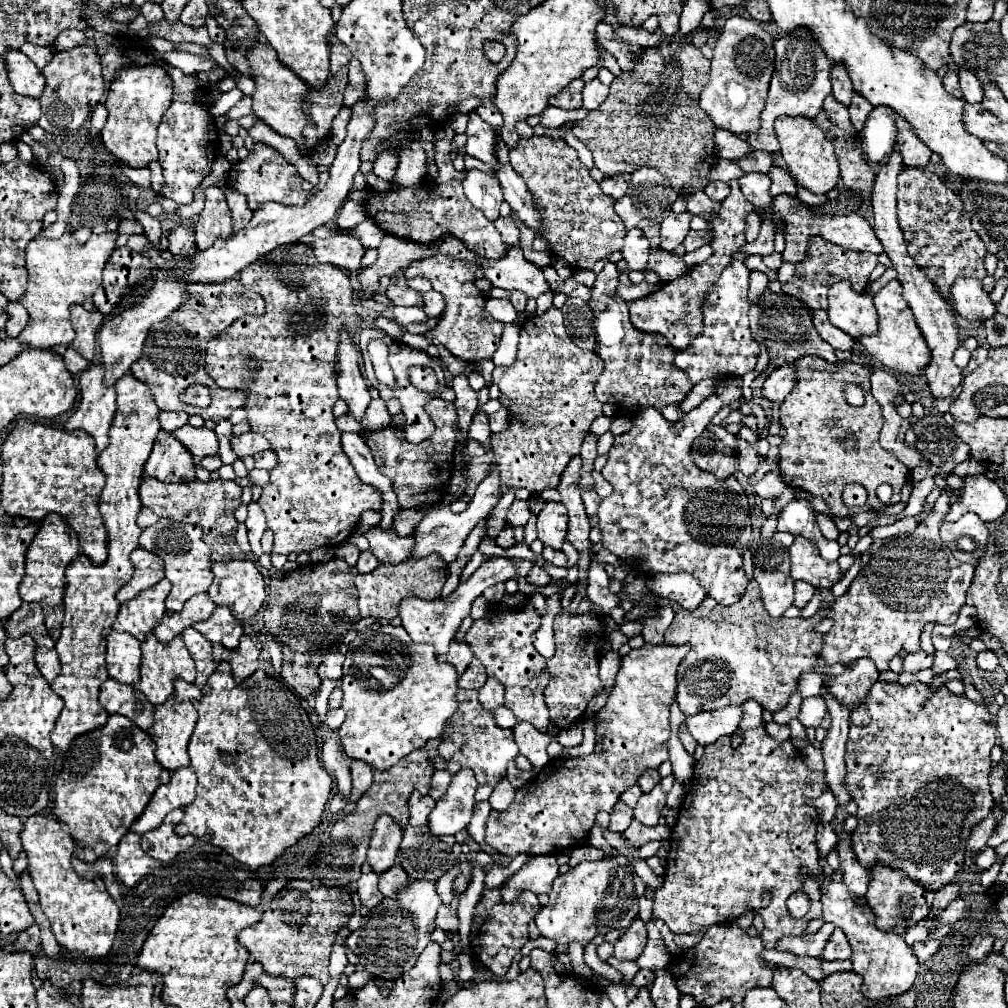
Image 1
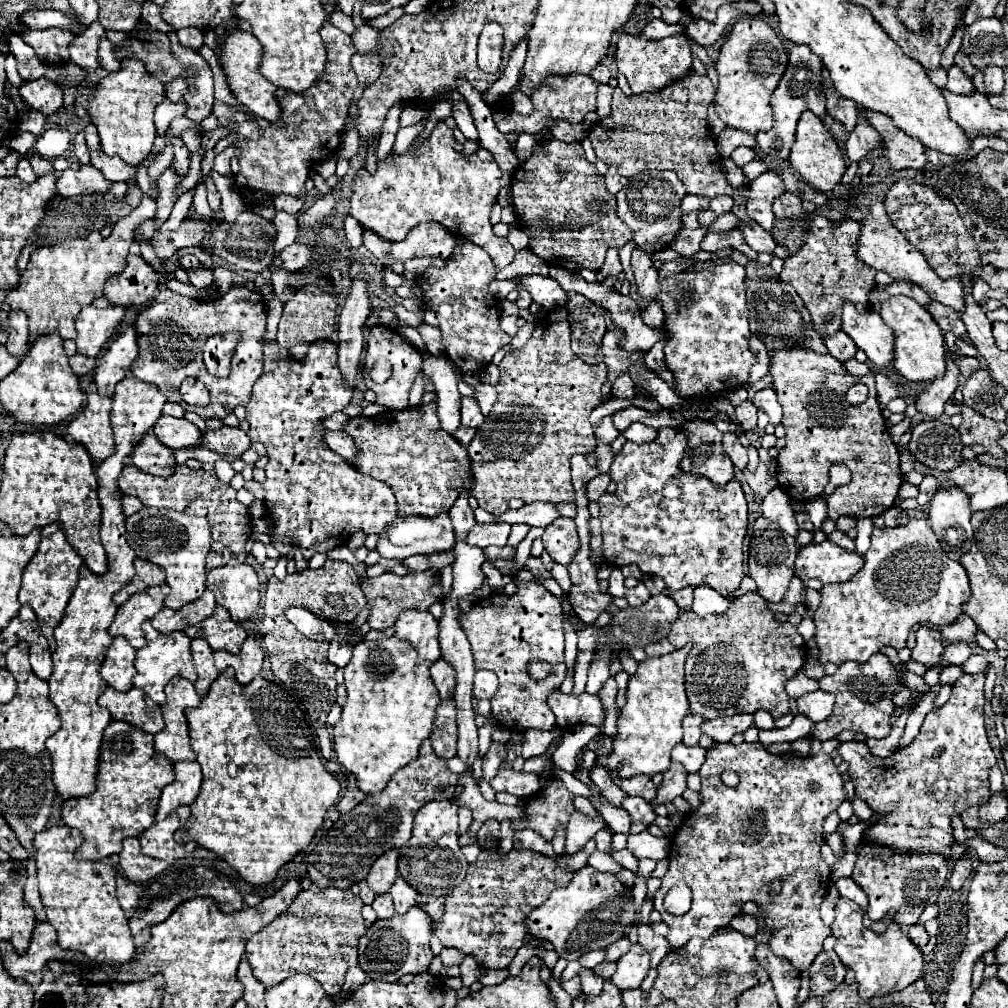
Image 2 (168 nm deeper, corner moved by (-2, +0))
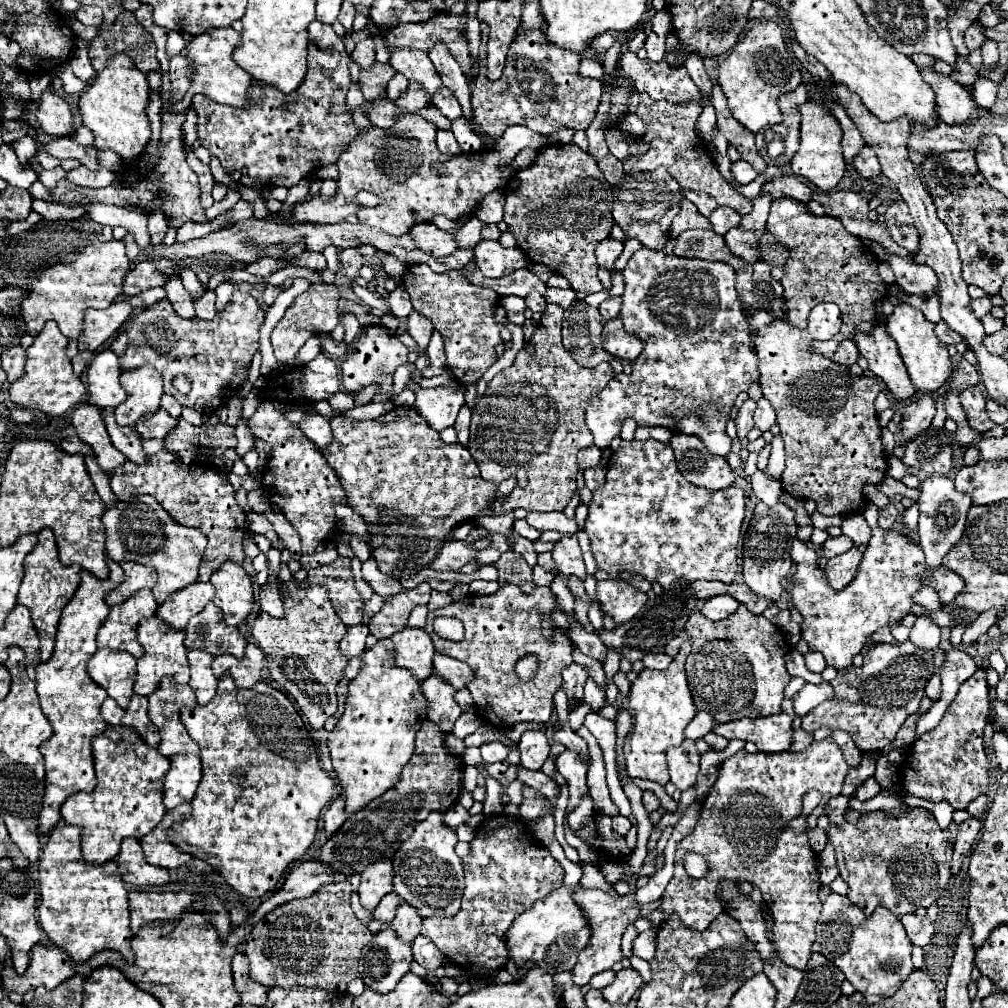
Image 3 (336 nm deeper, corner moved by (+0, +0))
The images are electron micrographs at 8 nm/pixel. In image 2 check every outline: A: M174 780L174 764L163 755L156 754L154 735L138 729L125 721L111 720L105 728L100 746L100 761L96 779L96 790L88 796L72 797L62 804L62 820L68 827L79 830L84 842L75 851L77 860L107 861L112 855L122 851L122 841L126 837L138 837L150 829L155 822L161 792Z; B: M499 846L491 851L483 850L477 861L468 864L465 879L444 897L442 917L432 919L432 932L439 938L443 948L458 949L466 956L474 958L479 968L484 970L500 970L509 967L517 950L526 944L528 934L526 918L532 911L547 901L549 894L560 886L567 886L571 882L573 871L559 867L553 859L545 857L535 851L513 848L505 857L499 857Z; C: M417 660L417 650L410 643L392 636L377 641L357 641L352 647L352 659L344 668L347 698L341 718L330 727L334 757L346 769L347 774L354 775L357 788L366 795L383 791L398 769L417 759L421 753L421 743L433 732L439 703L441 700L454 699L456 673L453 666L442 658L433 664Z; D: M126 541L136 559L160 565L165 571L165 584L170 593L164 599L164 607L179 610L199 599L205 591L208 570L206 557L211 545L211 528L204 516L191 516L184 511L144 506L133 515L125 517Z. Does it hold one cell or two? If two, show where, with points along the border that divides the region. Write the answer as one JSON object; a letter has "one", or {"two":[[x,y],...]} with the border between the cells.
{"A":"one","B":"one","C":{"two":[[430,664],[428,667],[430,679],[441,699]]},"D":"one"}

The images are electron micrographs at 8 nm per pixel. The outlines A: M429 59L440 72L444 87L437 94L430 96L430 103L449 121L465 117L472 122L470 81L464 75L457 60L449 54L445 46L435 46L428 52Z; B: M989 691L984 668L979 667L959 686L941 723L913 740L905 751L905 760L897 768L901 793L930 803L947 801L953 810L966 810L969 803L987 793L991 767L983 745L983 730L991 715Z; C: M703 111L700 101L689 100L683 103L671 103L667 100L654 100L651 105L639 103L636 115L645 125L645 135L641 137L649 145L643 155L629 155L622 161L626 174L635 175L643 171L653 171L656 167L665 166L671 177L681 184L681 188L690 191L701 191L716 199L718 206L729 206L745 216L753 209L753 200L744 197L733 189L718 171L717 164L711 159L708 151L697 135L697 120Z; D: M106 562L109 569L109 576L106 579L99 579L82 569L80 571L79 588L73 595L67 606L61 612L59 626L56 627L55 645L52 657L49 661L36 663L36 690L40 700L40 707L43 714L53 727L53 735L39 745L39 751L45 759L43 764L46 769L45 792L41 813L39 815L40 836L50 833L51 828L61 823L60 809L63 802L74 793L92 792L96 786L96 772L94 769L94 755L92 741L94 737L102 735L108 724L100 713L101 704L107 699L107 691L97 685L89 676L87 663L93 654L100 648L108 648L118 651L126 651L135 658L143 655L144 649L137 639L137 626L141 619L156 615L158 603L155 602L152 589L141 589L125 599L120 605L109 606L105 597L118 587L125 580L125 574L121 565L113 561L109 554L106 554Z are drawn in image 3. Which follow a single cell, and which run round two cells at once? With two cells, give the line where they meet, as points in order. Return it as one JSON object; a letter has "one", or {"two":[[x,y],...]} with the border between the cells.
{"A":{"two":[[444,87],[446,86],[451,91],[461,108],[463,116]]},"B":"one","C":"one","D":{"two":[[111,606],[105,620],[96,633],[96,643],[100,647]]}}

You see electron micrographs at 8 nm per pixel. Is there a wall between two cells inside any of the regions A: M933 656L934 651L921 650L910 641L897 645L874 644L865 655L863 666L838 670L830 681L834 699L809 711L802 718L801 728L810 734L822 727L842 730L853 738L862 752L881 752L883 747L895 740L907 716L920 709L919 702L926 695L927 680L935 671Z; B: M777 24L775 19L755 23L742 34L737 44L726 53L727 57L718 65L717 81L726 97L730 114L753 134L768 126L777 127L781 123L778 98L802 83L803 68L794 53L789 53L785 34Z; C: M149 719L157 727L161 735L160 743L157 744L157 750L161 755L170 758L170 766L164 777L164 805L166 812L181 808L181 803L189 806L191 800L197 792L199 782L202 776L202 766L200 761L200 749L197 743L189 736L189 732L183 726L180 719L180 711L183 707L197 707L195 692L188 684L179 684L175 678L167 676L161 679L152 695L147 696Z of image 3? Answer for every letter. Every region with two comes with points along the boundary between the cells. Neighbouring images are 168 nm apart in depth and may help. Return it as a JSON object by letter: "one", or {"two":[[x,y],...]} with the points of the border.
{"A":"one","B":"one","C":{"two":[[199,754],[180,753],[170,758]]}}

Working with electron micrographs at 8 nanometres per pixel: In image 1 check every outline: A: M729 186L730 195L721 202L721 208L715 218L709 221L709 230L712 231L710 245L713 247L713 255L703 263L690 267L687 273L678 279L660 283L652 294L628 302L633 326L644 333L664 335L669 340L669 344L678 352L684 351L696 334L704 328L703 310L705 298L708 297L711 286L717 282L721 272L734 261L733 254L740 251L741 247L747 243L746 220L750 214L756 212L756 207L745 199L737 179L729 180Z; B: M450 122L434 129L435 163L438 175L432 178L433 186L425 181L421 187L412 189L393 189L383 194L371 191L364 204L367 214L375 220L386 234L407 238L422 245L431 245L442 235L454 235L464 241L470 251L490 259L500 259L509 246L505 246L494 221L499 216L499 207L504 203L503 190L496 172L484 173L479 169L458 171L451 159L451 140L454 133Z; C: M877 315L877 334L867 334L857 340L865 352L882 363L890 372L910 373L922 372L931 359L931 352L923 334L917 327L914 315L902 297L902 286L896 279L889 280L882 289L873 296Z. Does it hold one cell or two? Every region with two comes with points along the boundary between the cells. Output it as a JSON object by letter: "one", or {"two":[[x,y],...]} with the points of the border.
{"A":"one","B":{"two":[[464,172],[461,182],[464,194],[493,222]]},"C":"one"}

